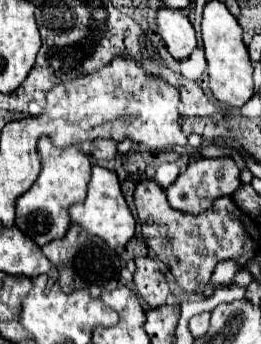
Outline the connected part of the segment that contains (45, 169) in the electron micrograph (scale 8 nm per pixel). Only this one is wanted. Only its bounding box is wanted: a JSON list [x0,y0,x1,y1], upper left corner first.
[16,139,90,247]

